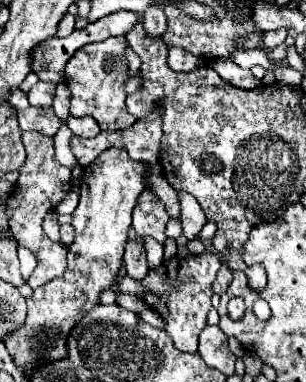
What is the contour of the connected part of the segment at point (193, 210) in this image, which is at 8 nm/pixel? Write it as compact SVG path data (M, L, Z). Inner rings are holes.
M178 192L180 196L180 206L182 206L182 228L184 228L184 236L186 238L198 238L202 226L206 224L206 216L200 208L200 204L186 192Z

